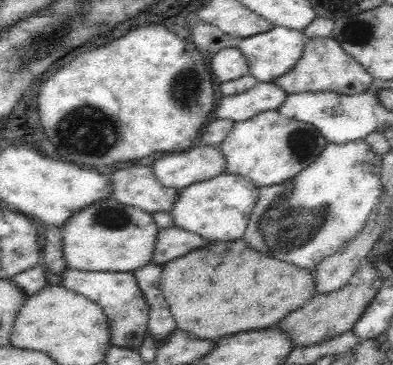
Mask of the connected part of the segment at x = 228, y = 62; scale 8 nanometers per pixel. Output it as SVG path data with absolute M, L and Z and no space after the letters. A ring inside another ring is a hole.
M228 47L216 52L208 64L212 64L212 74L220 82L236 80L249 73L248 61L238 47Z

